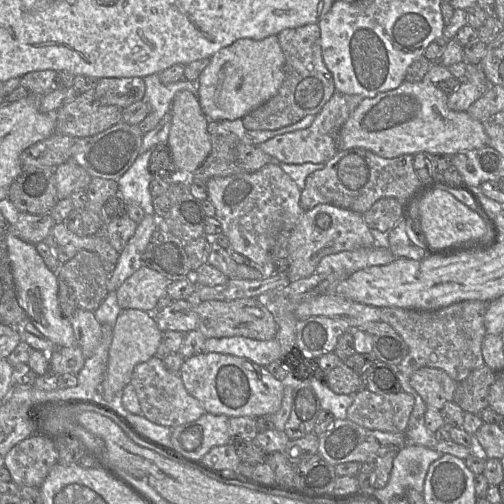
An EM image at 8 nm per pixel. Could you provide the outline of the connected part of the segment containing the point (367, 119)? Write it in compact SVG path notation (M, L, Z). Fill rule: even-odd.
M426 80L416 83L404 81L393 90L379 93L373 98L364 98L340 129L337 151L364 148L383 158L395 158L400 155L415 155L419 152L453 156L463 151L488 146L489 137L482 122L472 118L468 112L451 110L447 100L447 94L436 84Z

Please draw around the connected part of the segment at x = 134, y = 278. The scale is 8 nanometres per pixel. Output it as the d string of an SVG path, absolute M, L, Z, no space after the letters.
M140 267L117 289L117 301L122 310L136 309L154 313L158 300L167 295L170 281L159 272Z

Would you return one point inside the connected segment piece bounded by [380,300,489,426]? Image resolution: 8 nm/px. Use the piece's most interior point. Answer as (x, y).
(450, 339)

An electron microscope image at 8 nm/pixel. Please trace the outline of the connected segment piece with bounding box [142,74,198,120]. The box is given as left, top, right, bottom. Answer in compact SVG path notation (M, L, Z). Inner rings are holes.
M151 74L142 78L145 81L146 100L150 105L150 112L155 112L161 118L167 114L172 107L175 94L181 90L188 90L197 97L198 81L181 79L170 84L163 84L158 74Z

